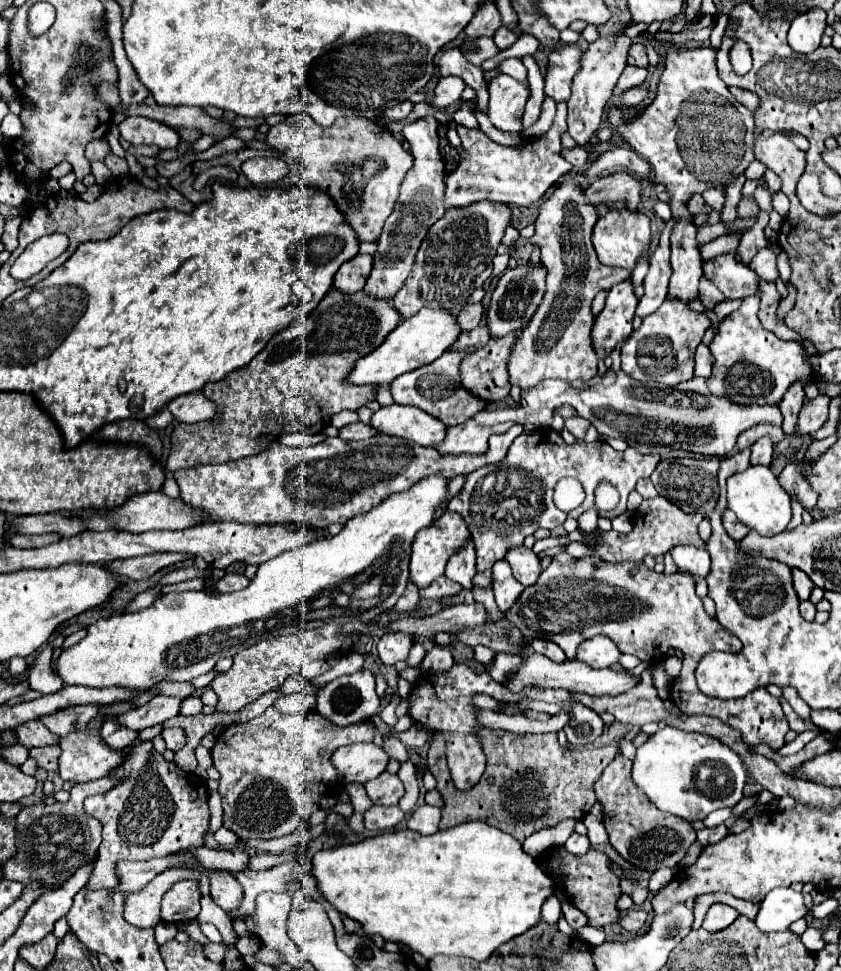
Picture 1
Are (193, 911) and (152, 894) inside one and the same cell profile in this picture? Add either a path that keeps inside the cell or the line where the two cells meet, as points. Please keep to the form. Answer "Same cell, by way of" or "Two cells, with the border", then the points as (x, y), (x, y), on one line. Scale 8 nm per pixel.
Two cells, with the border (161, 921), (160, 904), (162, 902), (163, 896), (167, 894), (167, 891), (173, 885), (175, 885), (175, 883), (178, 883), (179, 881), (198, 880)

